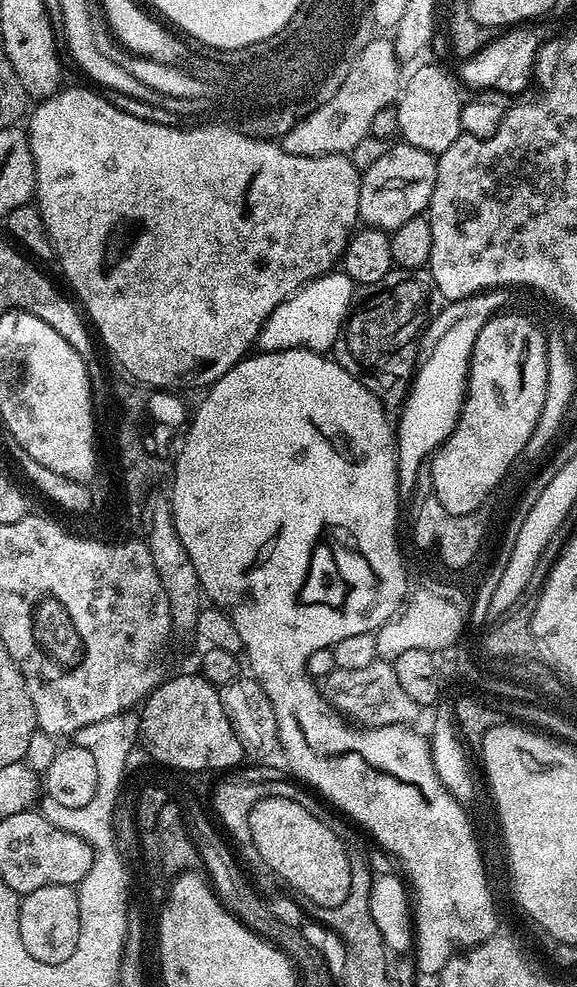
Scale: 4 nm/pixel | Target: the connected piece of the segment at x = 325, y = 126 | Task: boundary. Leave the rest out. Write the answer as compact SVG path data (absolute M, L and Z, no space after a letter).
M372 44L351 74L351 79L336 99L320 104L312 112L302 116L278 143L284 151L295 156L334 156L349 154L362 138L370 135L378 110L389 107L397 99L402 88L401 61L396 53L390 53L387 44Z

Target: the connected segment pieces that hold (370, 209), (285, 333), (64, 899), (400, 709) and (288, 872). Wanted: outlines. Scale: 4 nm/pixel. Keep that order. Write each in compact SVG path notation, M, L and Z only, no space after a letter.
M403 142L393 143L388 152L378 162L362 172L360 178L360 220L369 228L391 230L402 226L402 222L410 222L410 218L421 215L427 209L434 182L436 181L437 157L426 150L418 150Z
M333 270L303 284L292 296L287 296L273 310L256 336L255 347L262 352L277 352L291 348L308 348L321 354L335 349L340 327L353 311L353 283L343 270Z
M55 884L42 886L33 892L23 893L18 914L18 931L22 938L22 946L26 946L26 954L43 964L61 964L74 954L74 946L78 946L78 930L80 914L77 889L71 884Z
M383 658L359 670L342 670L336 667L330 675L323 677L322 691L329 704L349 721L360 726L377 728L387 724L415 725L422 712L422 706L402 690L391 663Z
M273 796L270 798L262 798L250 810L250 818L248 819L250 822L250 834L254 838L254 846L258 846L258 854L264 859L266 866L270 866L273 874L283 881L283 883L285 880L294 891L301 892L301 894L305 896L305 901L307 901L308 904L317 904L318 906L328 908L342 906L342 902L346 902L346 894L350 894L350 878L352 875L350 874L350 858L348 857L349 849L347 847L344 848L343 842L340 841L339 834L336 833L326 821L319 820L306 805L307 803L291 800L290 798L274 798Z

